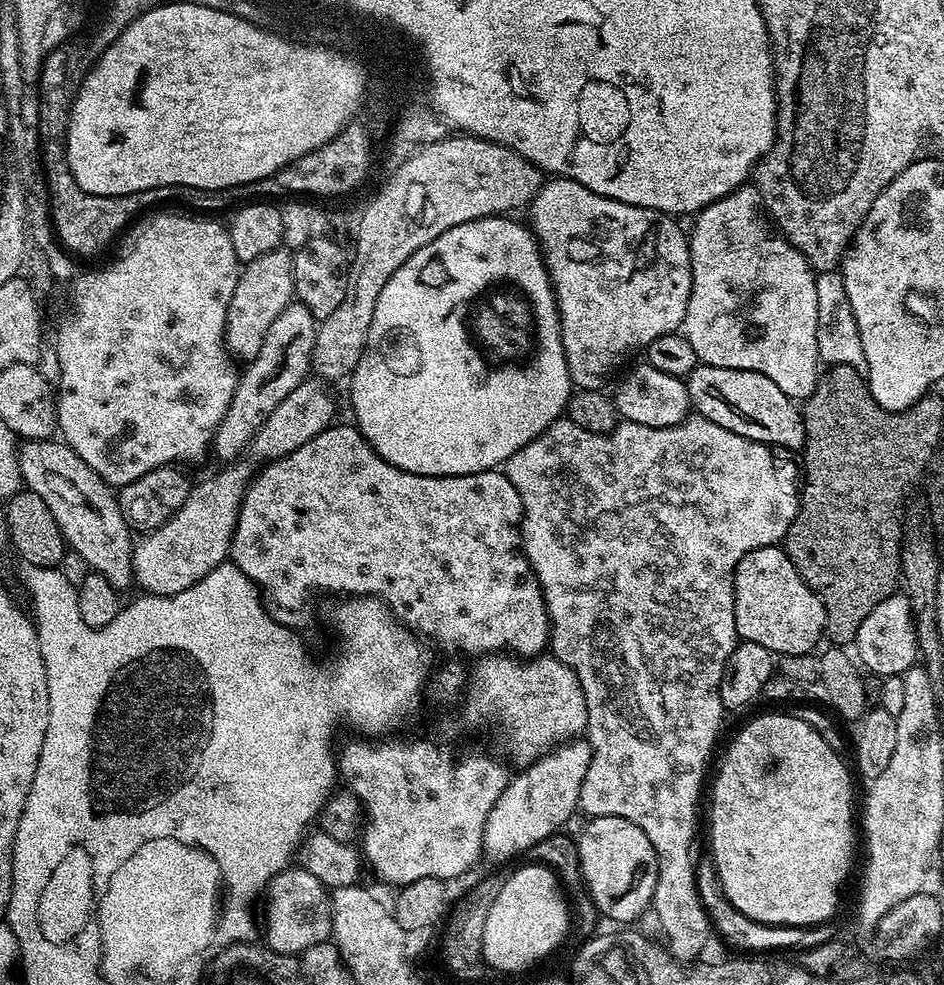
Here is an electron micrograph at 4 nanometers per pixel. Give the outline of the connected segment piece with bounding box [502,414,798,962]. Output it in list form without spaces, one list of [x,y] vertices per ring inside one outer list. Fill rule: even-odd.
[[[690,414],[682,422],[678,422],[674,426],[662,426],[661,428],[642,426],[638,422],[624,420],[617,423],[614,431],[607,432],[606,434],[594,434],[590,430],[582,430],[582,426],[578,426],[572,420],[561,418],[553,422],[542,434],[538,434],[538,438],[534,438],[526,446],[522,446],[522,450],[510,454],[510,458],[505,460],[502,465],[504,475],[510,478],[510,482],[514,482],[514,490],[518,490],[518,498],[522,498],[524,516],[520,520],[520,547],[523,548],[524,556],[528,559],[528,565],[534,570],[534,574],[540,583],[540,588],[544,592],[544,601],[546,602],[548,623],[550,625],[551,655],[557,656],[563,664],[570,666],[570,670],[574,670],[574,674],[582,686],[582,694],[586,694],[586,710],[588,711],[586,739],[589,746],[592,747],[592,757],[590,758],[590,768],[586,770],[586,778],[582,782],[580,803],[578,805],[579,811],[581,813],[585,812],[585,817],[588,818],[593,816],[626,818],[630,822],[634,822],[634,826],[638,826],[642,830],[642,834],[646,834],[646,838],[650,838],[650,842],[656,851],[656,861],[660,871],[660,879],[656,882],[651,907],[654,909],[654,917],[659,924],[659,931],[664,931],[664,936],[668,939],[666,941],[668,951],[671,952],[675,960],[681,962],[695,961],[699,957],[696,955],[707,946],[708,934],[710,935],[707,912],[700,901],[699,890],[697,888],[698,870],[696,872],[696,864],[692,861],[692,843],[696,840],[696,807],[700,804],[700,787],[704,784],[704,771],[708,768],[708,759],[712,756],[712,747],[715,746],[716,739],[720,736],[720,723],[723,722],[724,715],[726,715],[726,709],[720,697],[722,674],[726,670],[726,662],[730,658],[730,654],[738,643],[736,623],[734,622],[734,578],[736,577],[736,567],[740,559],[750,550],[758,550],[762,546],[770,546],[771,544],[779,545],[783,541],[785,534],[788,533],[788,527],[791,526],[796,517],[796,505],[798,503],[797,473],[795,476],[792,472],[779,472],[776,469],[776,460],[772,455],[774,455],[774,452],[769,445],[759,444],[756,440],[747,440],[745,436],[739,436],[731,427],[719,424],[718,422],[710,422],[706,417],[699,414]]]

